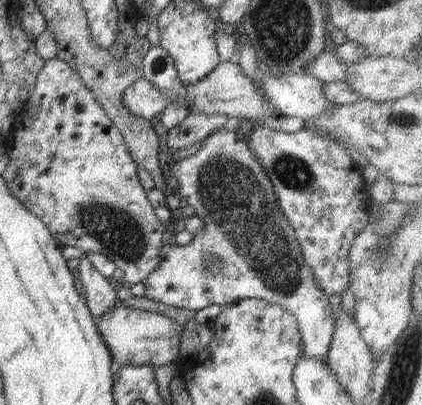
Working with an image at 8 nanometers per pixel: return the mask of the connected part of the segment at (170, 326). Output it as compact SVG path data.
M113 306L107 315L94 317L99 333L111 352L114 369L125 365L150 365L156 368L178 361L183 326L159 313Z

